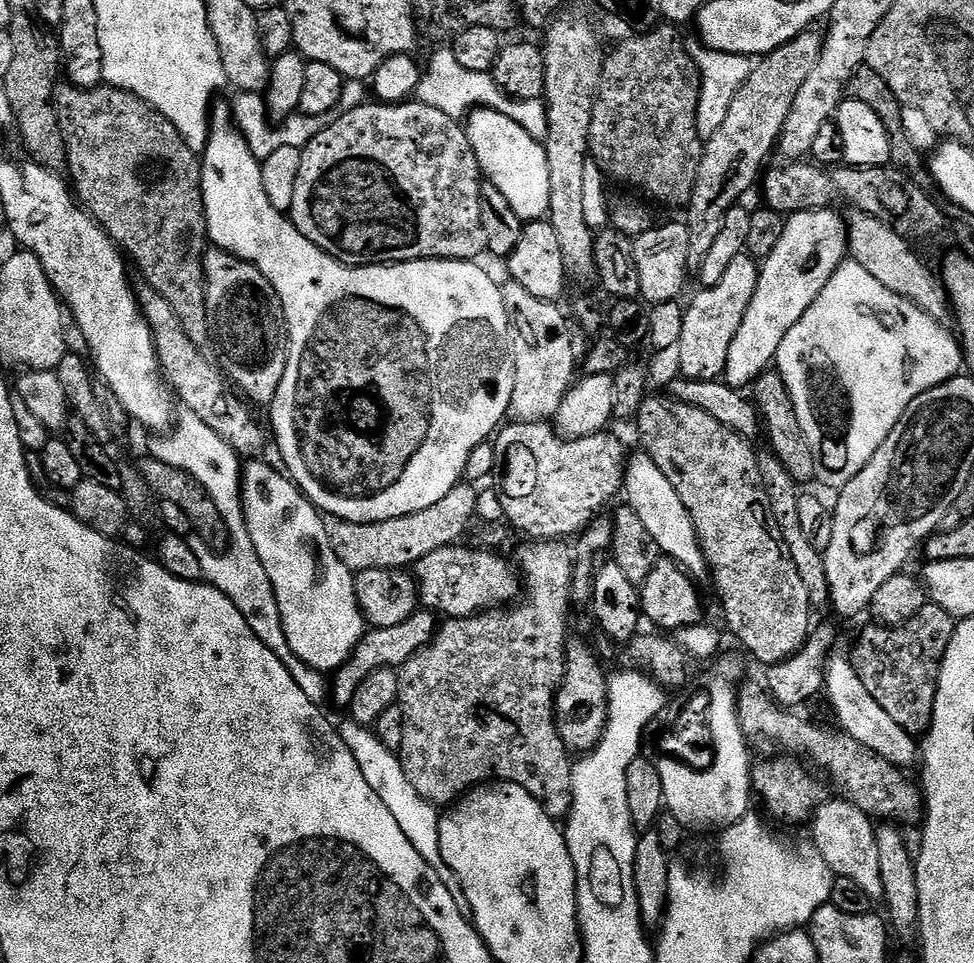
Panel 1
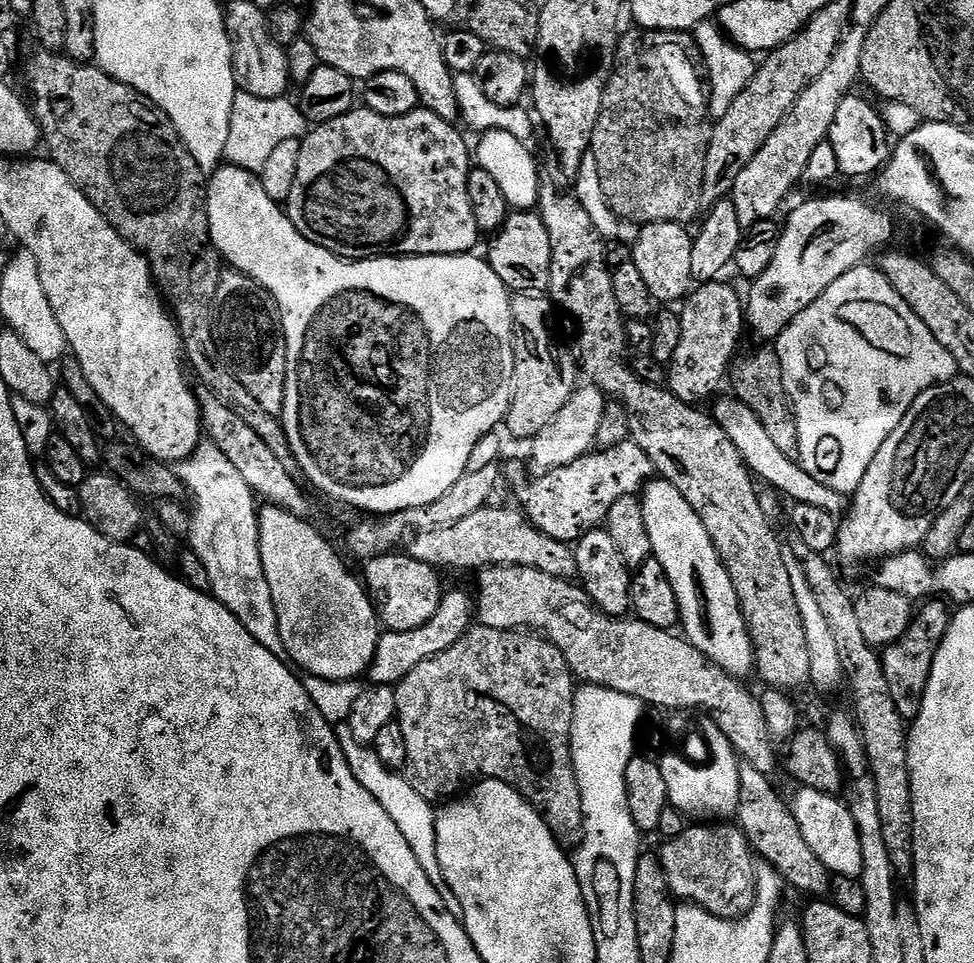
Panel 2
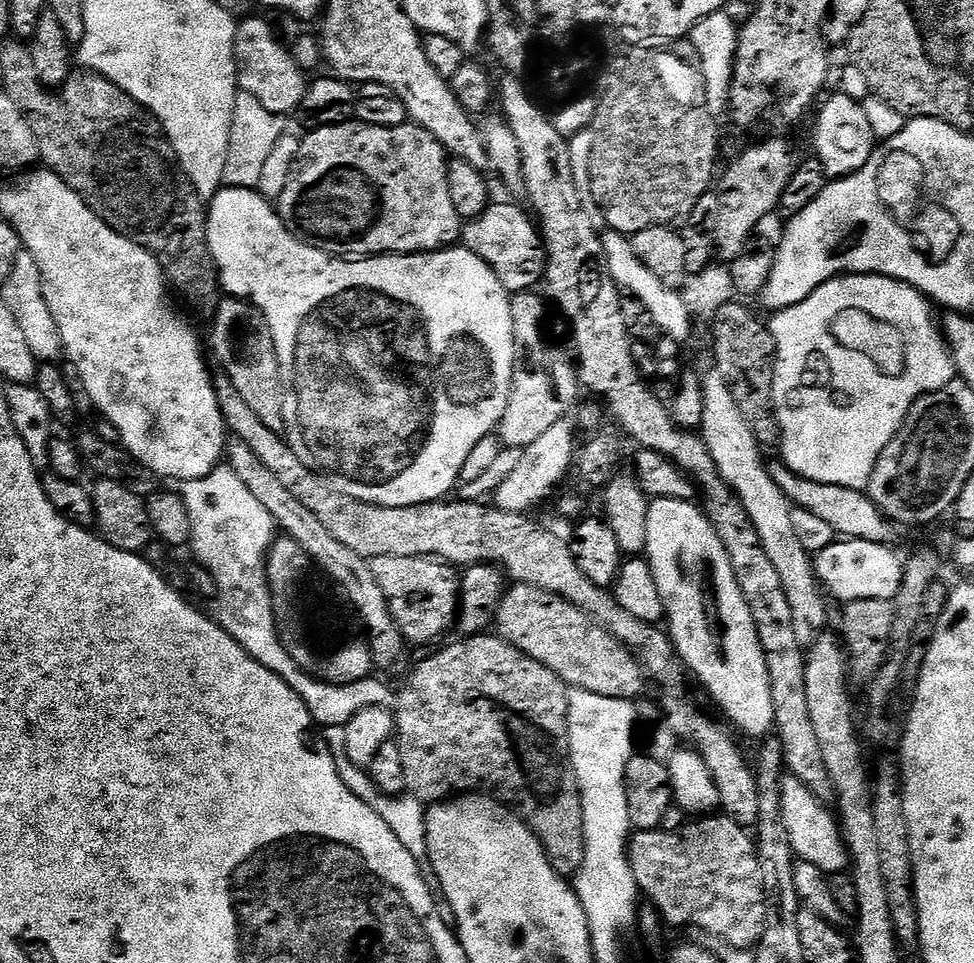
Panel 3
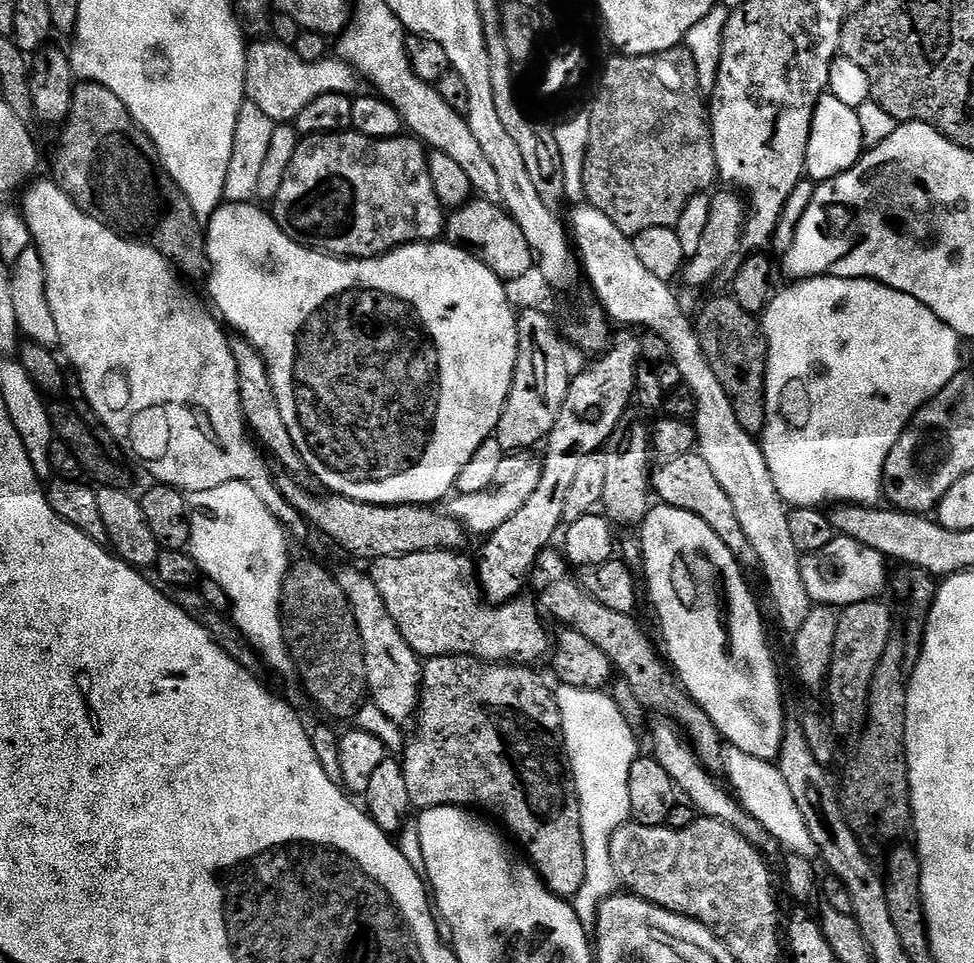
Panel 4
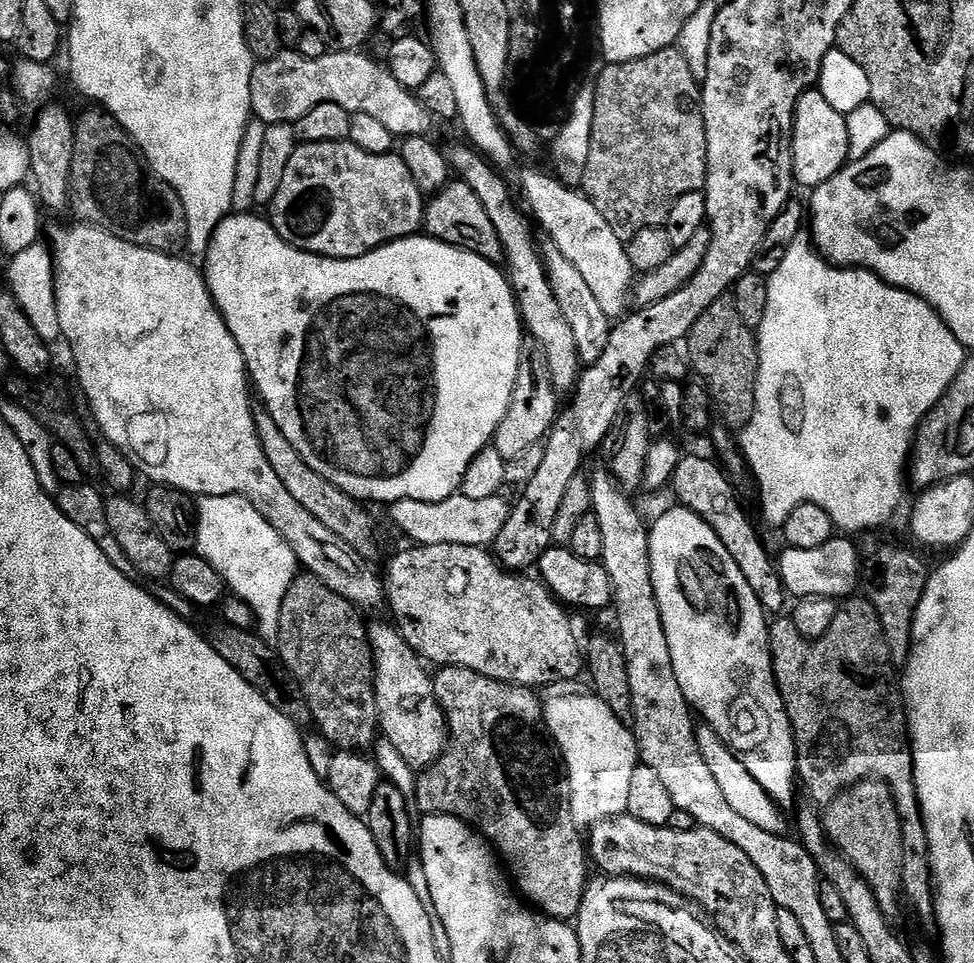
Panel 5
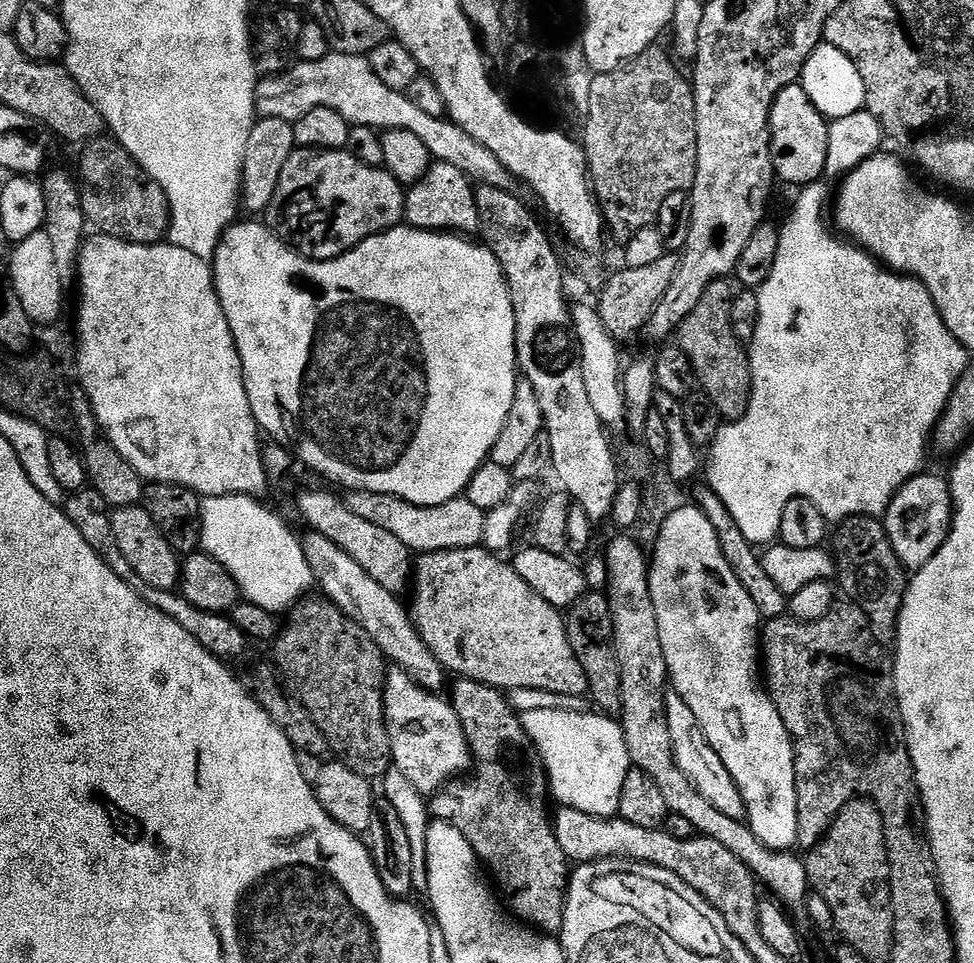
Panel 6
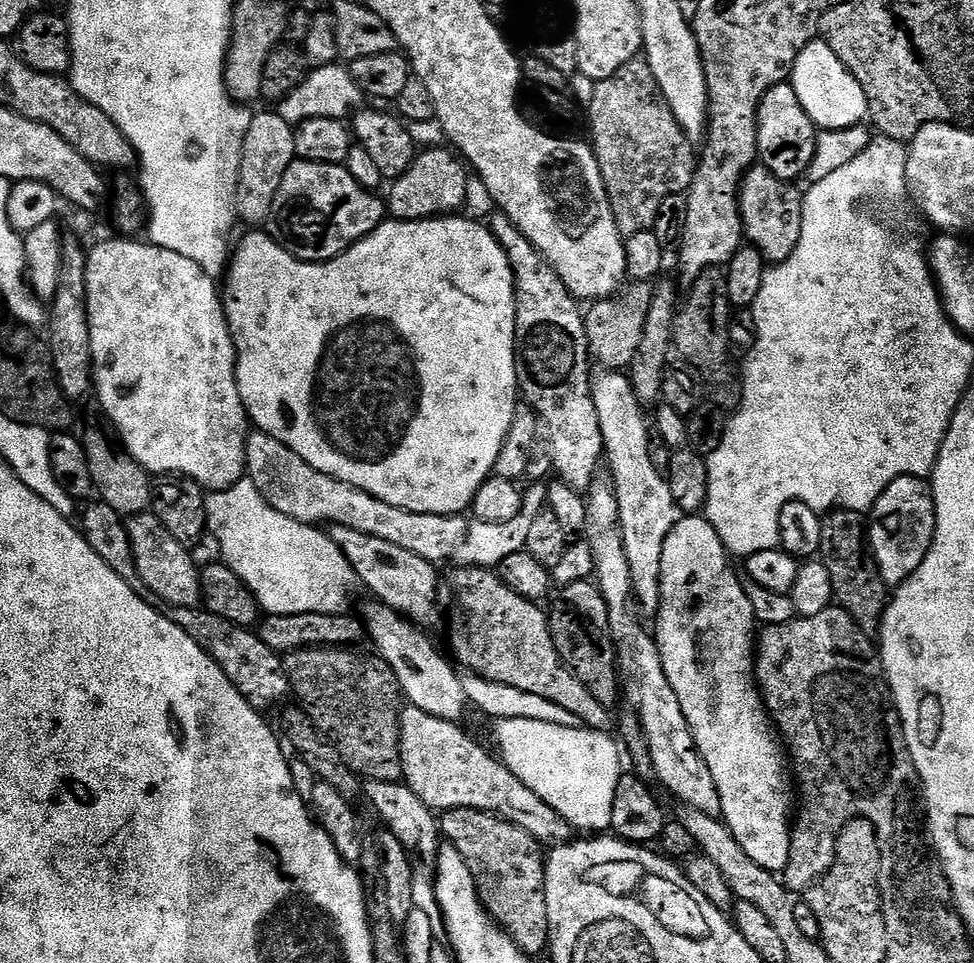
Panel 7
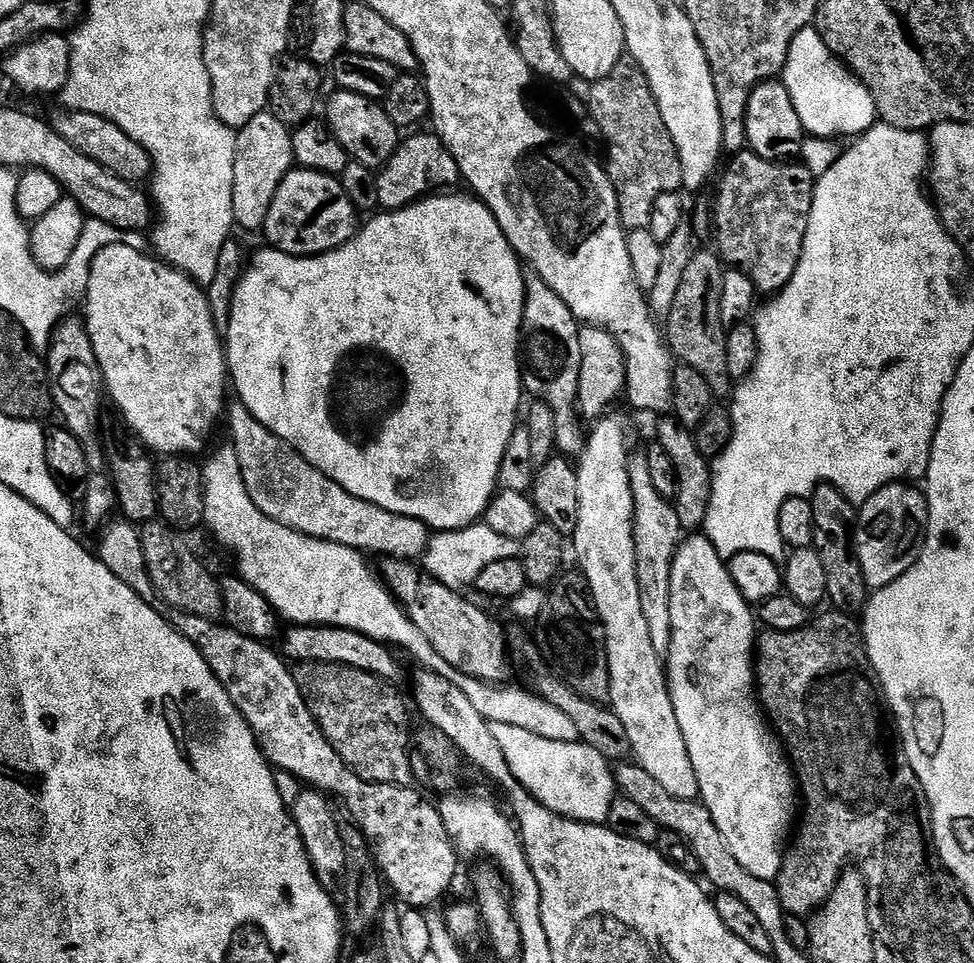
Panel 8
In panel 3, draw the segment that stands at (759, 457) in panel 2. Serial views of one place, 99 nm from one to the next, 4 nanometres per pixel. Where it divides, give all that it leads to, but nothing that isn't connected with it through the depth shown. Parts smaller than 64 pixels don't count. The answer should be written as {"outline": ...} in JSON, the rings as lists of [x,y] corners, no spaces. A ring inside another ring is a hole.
{"outline":[[[783,462],[768,464],[768,473],[778,482],[778,490],[786,494],[792,505],[802,510],[810,510],[810,514],[823,518],[827,524],[834,526],[837,537],[850,540],[878,542],[889,546],[899,545],[901,525],[895,524],[876,503],[869,498],[867,491],[846,486],[834,486],[826,482],[814,482],[802,478],[794,470],[790,470]]]}

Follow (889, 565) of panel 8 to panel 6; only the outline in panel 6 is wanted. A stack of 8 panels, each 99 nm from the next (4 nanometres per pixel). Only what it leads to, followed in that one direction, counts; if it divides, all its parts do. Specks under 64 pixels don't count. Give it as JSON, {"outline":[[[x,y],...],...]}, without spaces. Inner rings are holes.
{"outline":[[[927,474],[913,476],[896,491],[896,497],[884,513],[882,523],[894,546],[894,554],[898,554],[905,569],[915,570],[926,566],[926,562],[938,554],[952,528],[953,511],[952,490],[945,477],[943,480],[940,476]]]}

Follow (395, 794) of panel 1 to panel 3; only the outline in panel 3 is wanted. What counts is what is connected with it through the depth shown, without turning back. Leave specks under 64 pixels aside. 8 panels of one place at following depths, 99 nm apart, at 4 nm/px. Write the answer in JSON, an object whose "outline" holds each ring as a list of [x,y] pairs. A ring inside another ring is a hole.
{"outline":[[[343,742],[335,745],[334,755],[336,765],[338,766],[338,774],[342,778],[342,782],[346,782],[346,790],[350,790],[350,794],[354,798],[358,798],[360,803],[368,807],[368,811],[376,815],[376,819],[384,823],[385,828],[391,830],[392,836],[398,838],[398,842],[402,846],[406,846],[409,857],[416,861],[419,875],[424,877],[426,883],[433,890],[439,889],[440,883],[434,874],[432,863],[428,860],[428,822],[425,805],[410,795],[391,796],[380,790],[371,780],[369,773],[365,769],[360,768],[354,762],[350,762],[350,758],[346,754],[346,746]]]}

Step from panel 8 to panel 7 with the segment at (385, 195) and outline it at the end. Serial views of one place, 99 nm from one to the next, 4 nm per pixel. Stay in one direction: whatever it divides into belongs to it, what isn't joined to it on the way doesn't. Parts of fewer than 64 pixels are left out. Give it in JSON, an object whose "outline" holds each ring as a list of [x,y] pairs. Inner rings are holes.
{"outline":[[[447,147],[444,148],[428,148],[425,152],[423,149],[417,155],[416,161],[410,166],[410,170],[406,170],[406,174],[402,174],[397,180],[391,181],[389,188],[392,189],[389,190],[388,196],[386,195],[386,212],[391,219],[427,220],[437,216],[456,214],[463,209],[460,207],[468,200],[468,176],[470,177],[470,172],[465,161],[455,151],[449,150]]]}

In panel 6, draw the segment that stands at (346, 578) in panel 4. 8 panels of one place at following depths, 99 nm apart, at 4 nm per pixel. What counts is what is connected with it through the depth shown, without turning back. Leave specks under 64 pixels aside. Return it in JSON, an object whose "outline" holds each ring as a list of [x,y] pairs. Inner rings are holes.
{"outline":[[[389,667],[386,686],[384,687],[384,709],[386,722],[390,734],[390,750],[395,768],[402,770],[402,774],[425,798],[431,798],[451,780],[457,779],[461,774],[467,773],[473,767],[472,751],[468,748],[468,739],[462,730],[462,722],[458,714],[452,709],[447,699],[435,692],[427,692],[420,688],[414,678],[401,668]]]}

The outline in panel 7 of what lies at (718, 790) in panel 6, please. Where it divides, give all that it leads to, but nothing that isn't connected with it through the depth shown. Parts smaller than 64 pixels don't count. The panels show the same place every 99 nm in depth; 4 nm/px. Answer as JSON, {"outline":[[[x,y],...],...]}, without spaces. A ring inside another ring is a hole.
{"outline":[[[597,475],[591,488],[586,493],[588,506],[588,531],[586,539],[592,545],[596,570],[595,583],[604,596],[610,618],[612,641],[616,644],[618,667],[626,681],[626,688],[632,691],[634,711],[640,717],[640,725],[648,743],[652,758],[652,769],[655,779],[661,780],[681,801],[681,805],[702,810],[702,814],[720,816],[720,799],[714,786],[714,778],[700,757],[696,743],[692,737],[690,726],[686,722],[686,714],[682,714],[682,706],[678,706],[678,694],[674,694],[674,686],[670,686],[670,678],[666,678],[666,670],[662,670],[662,658],[658,654],[658,646],[653,633],[644,629],[645,621],[638,611],[636,597],[632,594],[630,582],[630,566],[626,562],[624,540],[620,536],[620,514],[616,487],[607,475]]]}

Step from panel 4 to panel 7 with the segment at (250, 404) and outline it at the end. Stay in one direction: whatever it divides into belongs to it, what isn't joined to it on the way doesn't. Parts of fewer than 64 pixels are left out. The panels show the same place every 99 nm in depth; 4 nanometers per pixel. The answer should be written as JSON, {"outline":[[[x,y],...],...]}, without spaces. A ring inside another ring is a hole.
{"outline":[[[341,524],[331,525],[330,535],[353,567],[357,581],[361,585],[365,584],[379,603],[390,606],[390,610],[402,614],[425,630],[439,622],[440,576],[436,573],[437,565],[433,561],[418,558],[418,554],[410,554],[410,550],[394,546],[394,542],[374,538],[374,534],[362,534],[362,530],[350,530]]]}

